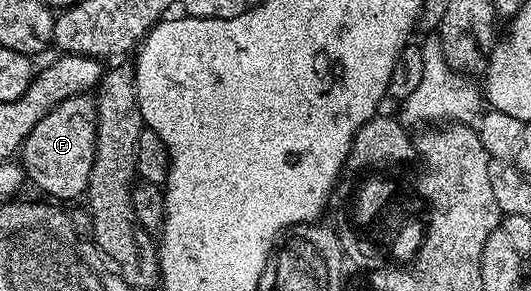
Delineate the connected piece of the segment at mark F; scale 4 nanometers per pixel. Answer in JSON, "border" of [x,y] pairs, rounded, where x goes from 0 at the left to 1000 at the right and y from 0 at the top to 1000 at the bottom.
{"border":[[[154,323],[141,337],[126,337],[126,351],[111,351],[111,364],[104,364],[81,405],[73,405],[73,419],[66,419],[66,447],[58,447],[58,460],[51,460],[47,491],[36,512],[36,560],[47,584],[53,629],[64,632],[77,660],[87,660],[87,677],[98,680],[107,694],[122,694],[115,687],[137,687],[145,670],[158,663],[168,639],[168,615],[171,612],[171,570],[179,557],[179,474],[183,471],[183,375],[179,368],[179,344],[173,326]]]}

